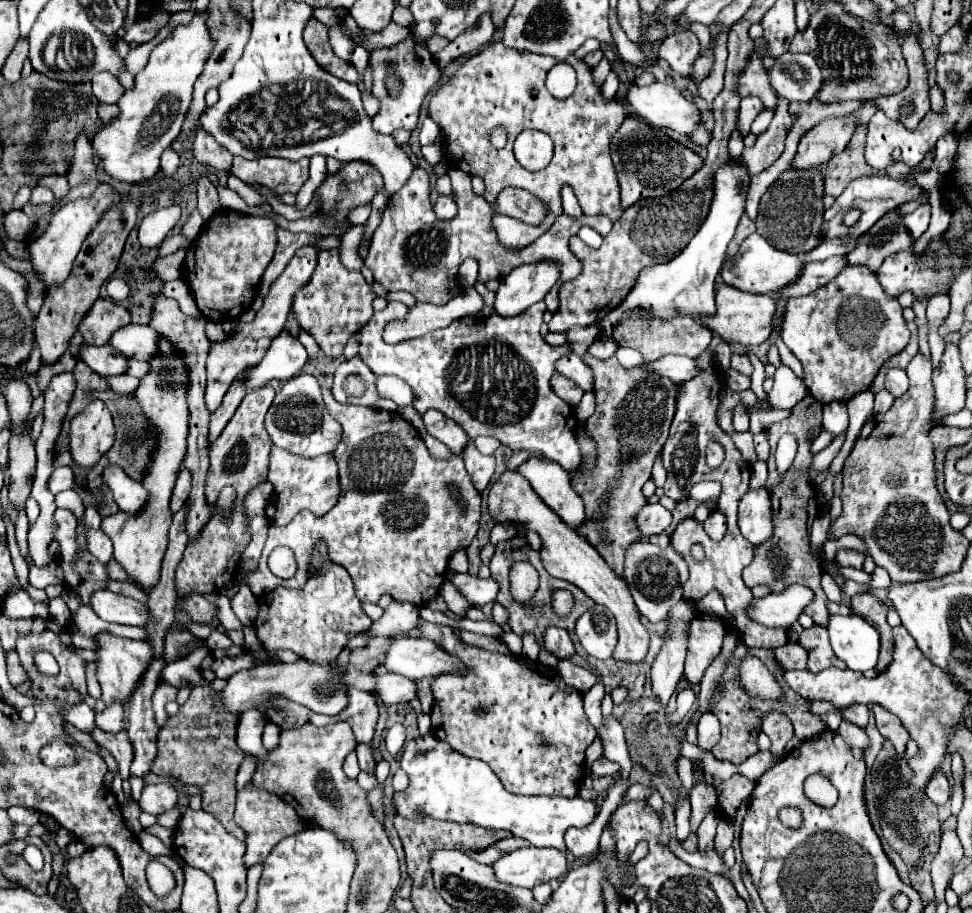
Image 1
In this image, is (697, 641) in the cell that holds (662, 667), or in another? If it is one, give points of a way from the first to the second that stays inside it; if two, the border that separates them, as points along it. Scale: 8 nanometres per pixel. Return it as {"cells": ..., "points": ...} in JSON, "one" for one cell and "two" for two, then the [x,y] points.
{"cells":"two","points":[[683,677],[687,649],[687,630],[689,629],[689,622],[692,621],[692,619],[695,619],[696,615]]}

